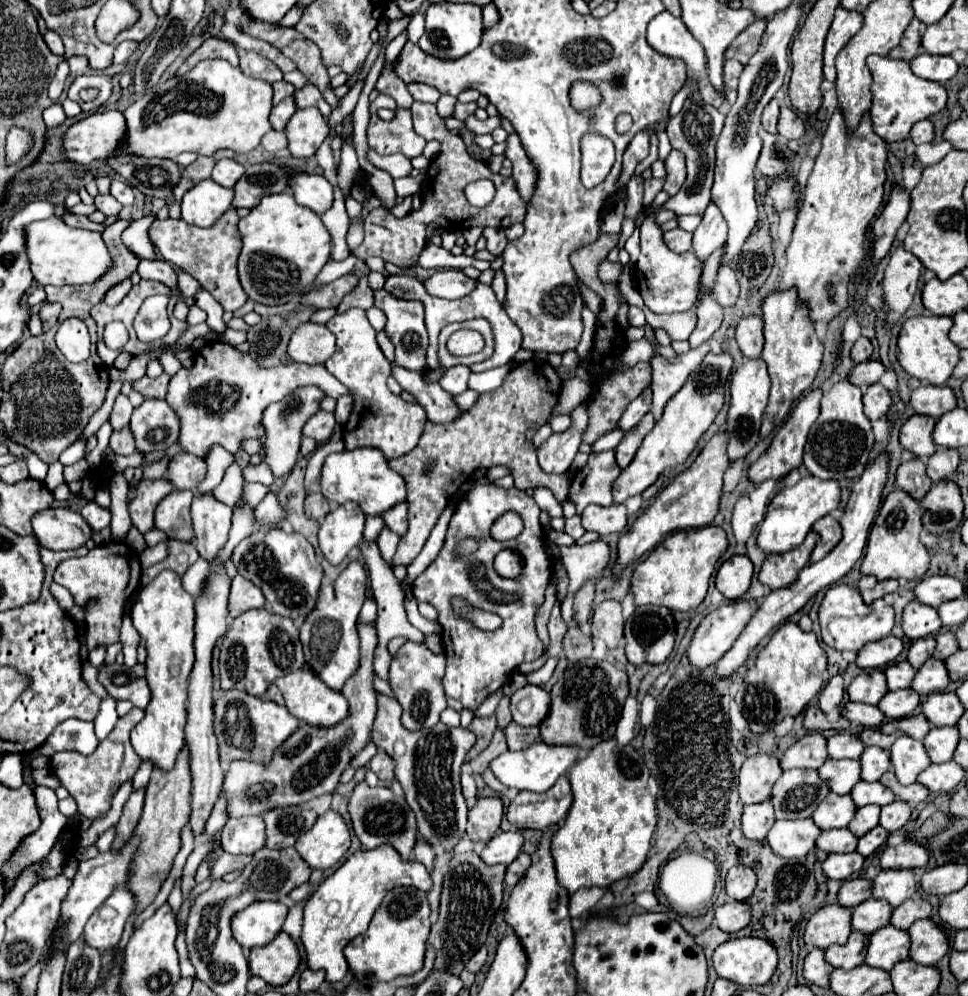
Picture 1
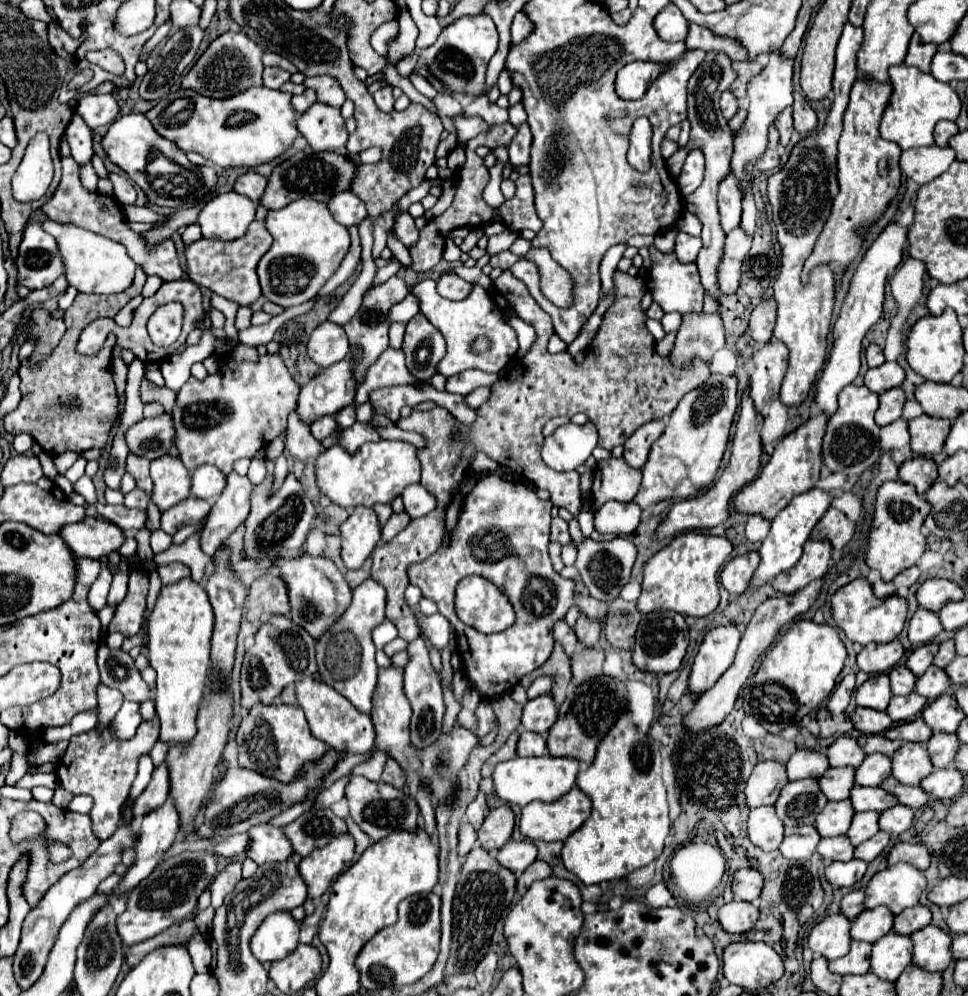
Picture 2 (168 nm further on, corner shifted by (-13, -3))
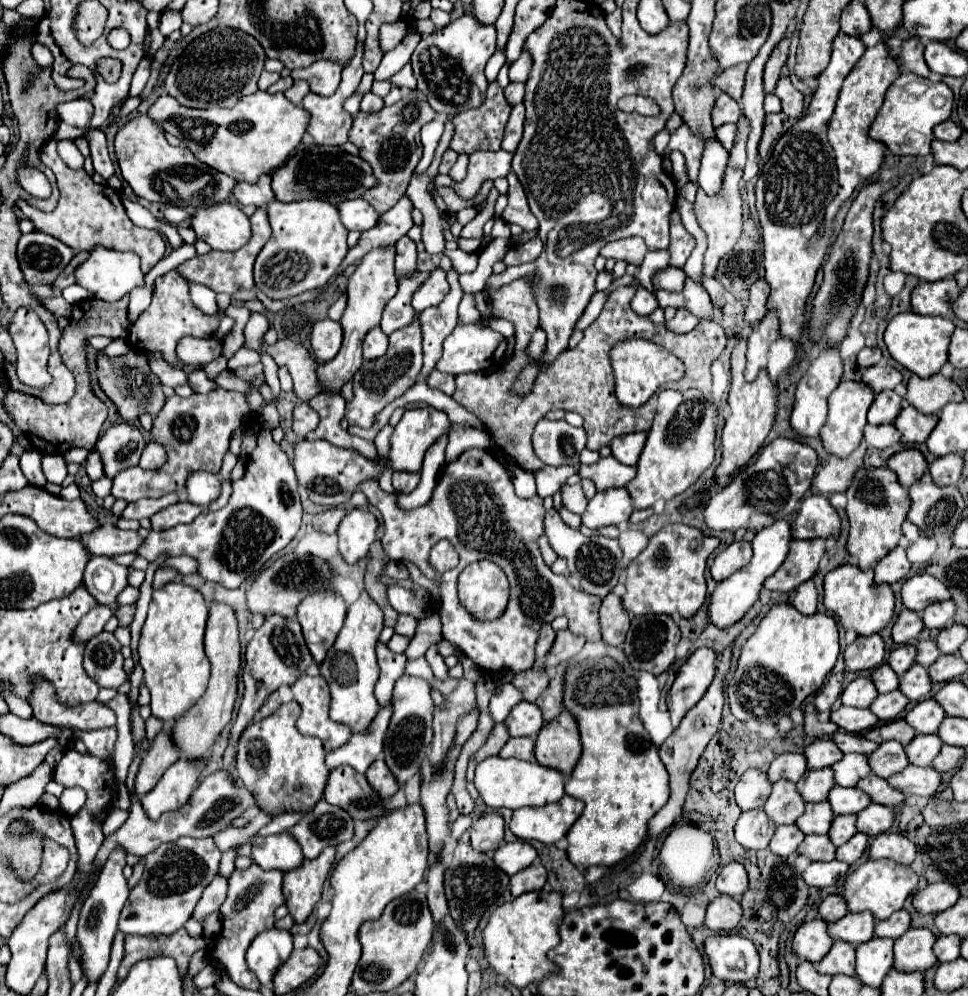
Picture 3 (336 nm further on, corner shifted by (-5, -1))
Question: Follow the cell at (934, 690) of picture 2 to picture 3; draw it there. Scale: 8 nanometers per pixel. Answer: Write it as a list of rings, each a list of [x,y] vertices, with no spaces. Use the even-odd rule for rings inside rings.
[[[914,663],[902,677],[900,677],[900,691],[910,699],[910,701],[918,701],[918,699],[926,699],[930,697],[930,689],[932,689],[932,681],[928,671]]]

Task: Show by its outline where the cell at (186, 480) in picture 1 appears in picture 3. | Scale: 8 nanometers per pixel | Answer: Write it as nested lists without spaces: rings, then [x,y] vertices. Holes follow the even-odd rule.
[[[194,471],[186,481],[186,499],[200,507],[206,507],[210,501],[220,495],[220,479],[214,473]]]

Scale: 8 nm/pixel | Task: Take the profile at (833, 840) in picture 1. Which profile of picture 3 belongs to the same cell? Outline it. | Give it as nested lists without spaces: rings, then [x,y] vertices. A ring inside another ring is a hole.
[[[806,835],[798,853],[806,855],[812,861],[832,861],[836,857],[836,847],[828,835]]]

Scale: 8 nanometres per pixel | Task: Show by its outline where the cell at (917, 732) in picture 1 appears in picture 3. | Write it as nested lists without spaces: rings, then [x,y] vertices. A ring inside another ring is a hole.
[[[898,719],[898,721],[892,721],[892,723],[886,723],[886,725],[872,729],[870,733],[866,733],[866,737],[874,739],[874,741],[894,739],[894,741],[900,741],[902,745],[906,745],[916,737],[916,733],[914,733],[914,727],[910,727],[904,719]]]

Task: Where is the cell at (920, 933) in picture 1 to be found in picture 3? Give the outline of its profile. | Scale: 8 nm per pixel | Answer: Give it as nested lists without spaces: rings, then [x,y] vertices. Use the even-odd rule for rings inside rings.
[[[928,927],[908,929],[894,943],[894,969],[898,971],[926,971],[938,963],[932,945],[936,935]]]

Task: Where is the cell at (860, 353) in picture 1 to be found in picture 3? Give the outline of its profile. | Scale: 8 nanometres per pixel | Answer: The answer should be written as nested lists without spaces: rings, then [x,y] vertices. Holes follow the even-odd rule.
[[[864,347],[864,349],[858,353],[858,365],[862,365],[862,367],[872,367],[872,365],[876,365],[880,359],[882,359],[882,353],[880,353],[878,347]]]

